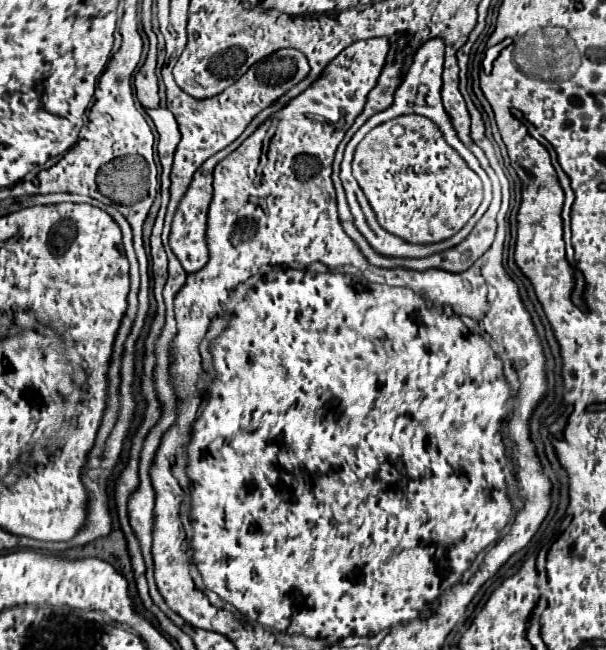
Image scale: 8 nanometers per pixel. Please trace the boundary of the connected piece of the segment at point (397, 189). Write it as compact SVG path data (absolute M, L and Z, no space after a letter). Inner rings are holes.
M417 114L373 128L355 150L353 176L359 180L375 216L381 218L379 224L415 244L435 244L455 236L483 200L481 178L443 140L439 128Z

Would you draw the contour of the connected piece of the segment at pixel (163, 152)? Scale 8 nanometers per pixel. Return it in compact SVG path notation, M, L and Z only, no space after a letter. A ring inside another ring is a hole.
M155 108L155 110L147 110L147 112L149 112L149 116L153 116L153 122L155 122L157 132L159 132L159 144L157 144L159 160L163 166L171 166L173 152L181 140L177 120L167 108Z

